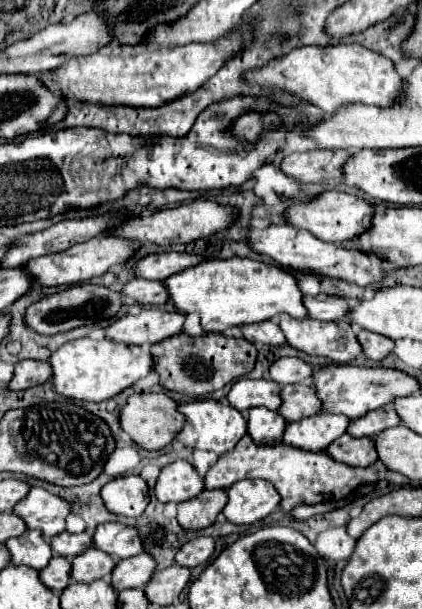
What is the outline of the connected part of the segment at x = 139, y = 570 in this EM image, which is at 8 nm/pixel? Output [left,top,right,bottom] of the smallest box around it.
[111,554,155,590]

